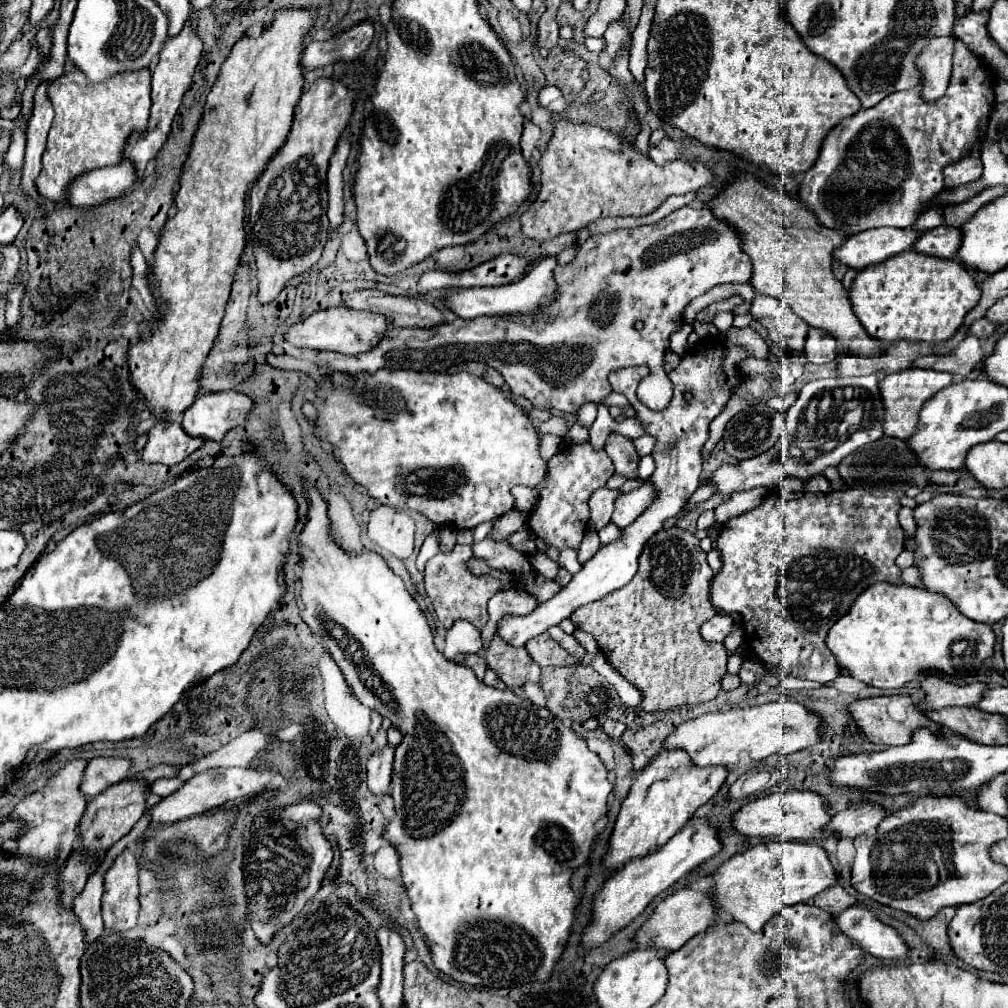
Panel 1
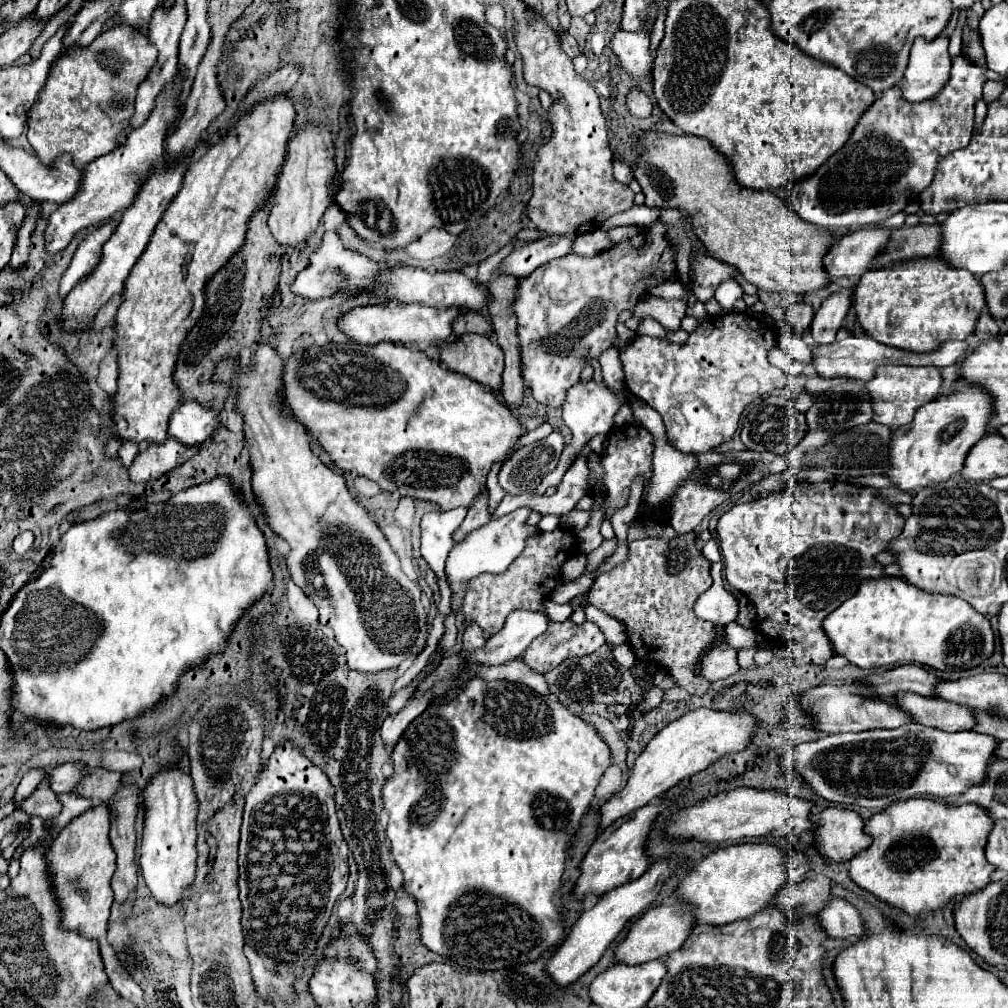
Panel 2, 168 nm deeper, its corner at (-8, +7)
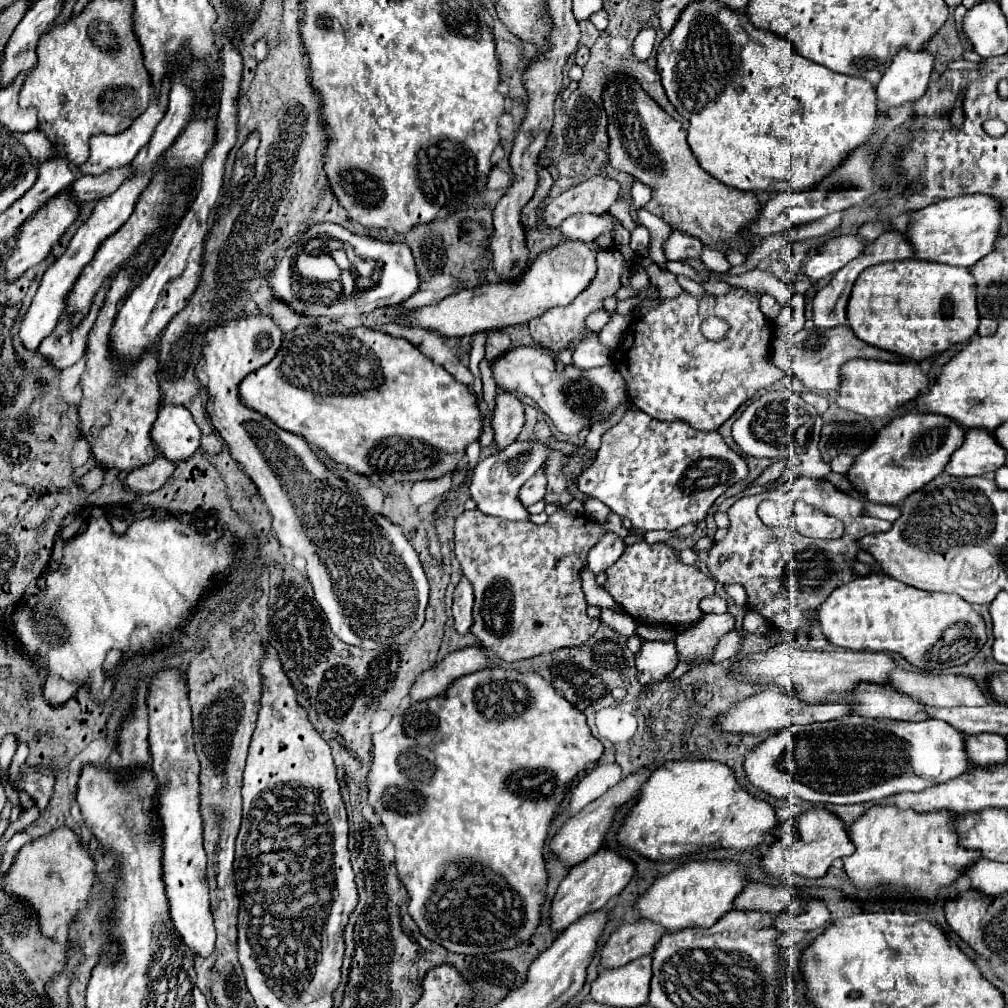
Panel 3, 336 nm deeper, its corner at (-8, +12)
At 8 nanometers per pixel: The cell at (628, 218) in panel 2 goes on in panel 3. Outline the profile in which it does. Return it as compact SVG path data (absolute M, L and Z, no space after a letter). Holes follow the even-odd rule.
M643 210L643 226L649 230L649 256L653 258L653 262L663 271L667 271L665 264L667 258L663 254L663 244L671 234L671 226L665 224L663 220L659 220L657 216L653 216L651 212Z

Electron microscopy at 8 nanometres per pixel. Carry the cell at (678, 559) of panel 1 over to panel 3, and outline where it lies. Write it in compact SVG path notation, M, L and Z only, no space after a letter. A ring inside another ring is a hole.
M645 540L625 546L621 558L607 570L603 588L635 622L645 626L689 628L703 616L699 602L711 596L715 582L697 566L687 566L677 558L677 550L665 542L647 544Z

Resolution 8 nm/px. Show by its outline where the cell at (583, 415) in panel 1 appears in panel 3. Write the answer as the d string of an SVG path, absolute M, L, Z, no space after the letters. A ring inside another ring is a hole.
M631 314L629 316L615 316L613 320L609 320L605 324L605 328L599 332L599 342L601 346L605 346L609 352L613 352L619 344L619 340L623 338L627 326L629 326L629 320L631 320Z

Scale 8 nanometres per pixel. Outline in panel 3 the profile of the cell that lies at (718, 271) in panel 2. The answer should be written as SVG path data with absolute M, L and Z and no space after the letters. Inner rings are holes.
M675 232L665 242L665 256L667 260L697 260L701 262L703 244L695 240L693 236L683 236L683 232Z

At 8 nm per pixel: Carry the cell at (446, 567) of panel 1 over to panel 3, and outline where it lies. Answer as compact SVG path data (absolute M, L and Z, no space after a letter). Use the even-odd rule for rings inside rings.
M479 510L463 512L457 516L455 540L481 540L481 552L459 552L461 570L473 584L475 592L475 624L471 628L471 634L477 636L485 648L491 648L491 652L495 652L495 656L505 662L519 662L539 654L585 644L597 632L601 622L599 618L589 618L585 614L587 600L581 590L579 572L587 566L587 552L591 546L609 530L619 536L629 534L629 530L623 526L623 520L613 512L605 524L597 524L589 518L579 518L565 510L559 510L541 526L487 516Z

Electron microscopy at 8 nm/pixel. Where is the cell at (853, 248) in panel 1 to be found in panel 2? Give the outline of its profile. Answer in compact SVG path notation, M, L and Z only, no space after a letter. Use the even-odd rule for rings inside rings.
M863 227L841 237L831 245L827 255L823 257L825 273L833 277L849 277L859 279L881 253L887 243L889 229L887 227Z

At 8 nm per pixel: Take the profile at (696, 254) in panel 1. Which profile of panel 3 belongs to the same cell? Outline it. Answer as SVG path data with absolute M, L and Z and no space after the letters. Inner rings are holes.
M609 248L609 250L599 250L597 256L597 272L595 272L595 278L589 282L589 286L569 304L569 306L555 306L555 308L549 308L545 310L539 318L531 320L527 326L529 326L529 332L531 332L531 338L537 346L541 346L543 350L547 350L553 358L555 358L555 364L557 364L557 370L565 370L565 364L559 360L559 354L563 350L567 350L573 342L585 338L585 334L589 332L587 326L585 326L585 320L589 314L597 312L599 308L603 308L603 300L609 298L609 296L615 296L617 290L621 288L621 276L623 276L623 270L627 268L627 260L623 260L623 254L619 248Z

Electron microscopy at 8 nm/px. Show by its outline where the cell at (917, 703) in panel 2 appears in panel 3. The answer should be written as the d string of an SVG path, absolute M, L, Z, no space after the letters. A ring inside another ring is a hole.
M859 684L855 688L855 714L887 720L925 720L927 706L897 692L891 684Z

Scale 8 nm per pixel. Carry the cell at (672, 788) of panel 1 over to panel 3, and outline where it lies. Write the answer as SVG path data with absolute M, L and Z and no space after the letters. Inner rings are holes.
M601 848L599 852L591 854L587 860L571 868L565 880L561 882L551 904L551 920L553 920L551 928L555 932L563 932L583 914L601 910L611 896L617 896L629 884L633 874L635 874L635 864L629 858L623 858L621 854L615 854L611 848Z

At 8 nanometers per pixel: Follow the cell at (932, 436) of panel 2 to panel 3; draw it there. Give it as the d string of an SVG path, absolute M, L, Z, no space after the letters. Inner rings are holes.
M909 410L881 428L873 446L855 458L847 476L855 490L863 492L871 502L901 504L911 492L923 488L923 484L945 470L953 452L963 444L963 438L965 428L957 420L943 414Z

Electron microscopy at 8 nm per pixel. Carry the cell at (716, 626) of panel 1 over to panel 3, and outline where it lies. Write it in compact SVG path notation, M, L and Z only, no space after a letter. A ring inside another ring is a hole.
M713 594L713 596L709 596L709 598L703 598L701 604L699 604L699 608L701 608L705 614L709 614L709 612L723 614L723 612L727 612L727 602L725 602L721 596Z

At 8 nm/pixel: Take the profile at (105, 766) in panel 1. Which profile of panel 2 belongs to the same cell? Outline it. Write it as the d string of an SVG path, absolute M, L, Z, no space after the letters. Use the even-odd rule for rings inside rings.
M63 763L49 771L49 787L55 793L71 793L75 785L81 783L85 765L81 763Z

